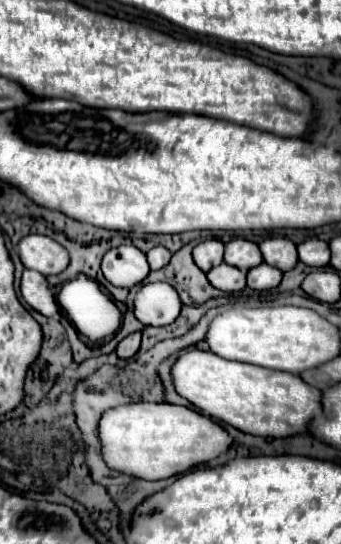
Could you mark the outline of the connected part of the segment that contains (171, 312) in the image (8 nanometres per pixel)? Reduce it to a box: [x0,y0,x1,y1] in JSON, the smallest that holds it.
[135,283,181,325]

